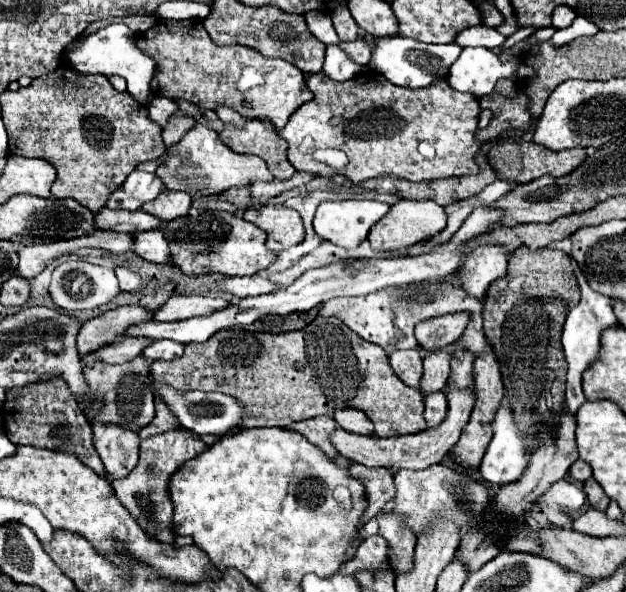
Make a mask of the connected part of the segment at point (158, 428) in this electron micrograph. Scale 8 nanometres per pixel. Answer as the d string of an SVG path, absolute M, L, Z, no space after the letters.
M154 397L154 405L156 405L156 415L152 419L150 425L146 425L138 435L140 435L140 441L152 437L152 435L158 435L158 433L164 433L164 431L170 431L180 427L178 419L174 419L174 413L168 409L168 405L162 401L162 397Z

